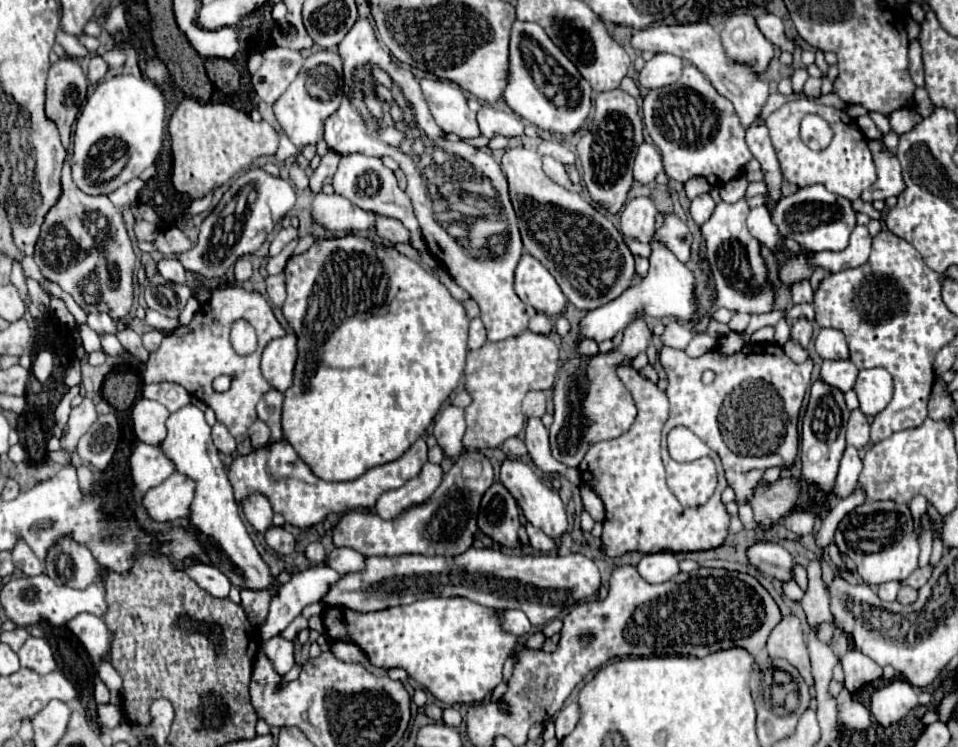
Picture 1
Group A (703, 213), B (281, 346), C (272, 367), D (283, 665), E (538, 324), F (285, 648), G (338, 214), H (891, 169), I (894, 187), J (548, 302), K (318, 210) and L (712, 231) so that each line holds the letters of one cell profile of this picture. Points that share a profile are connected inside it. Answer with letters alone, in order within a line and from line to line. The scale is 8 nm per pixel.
A
B C
D F
E
G K
H I
J
L

